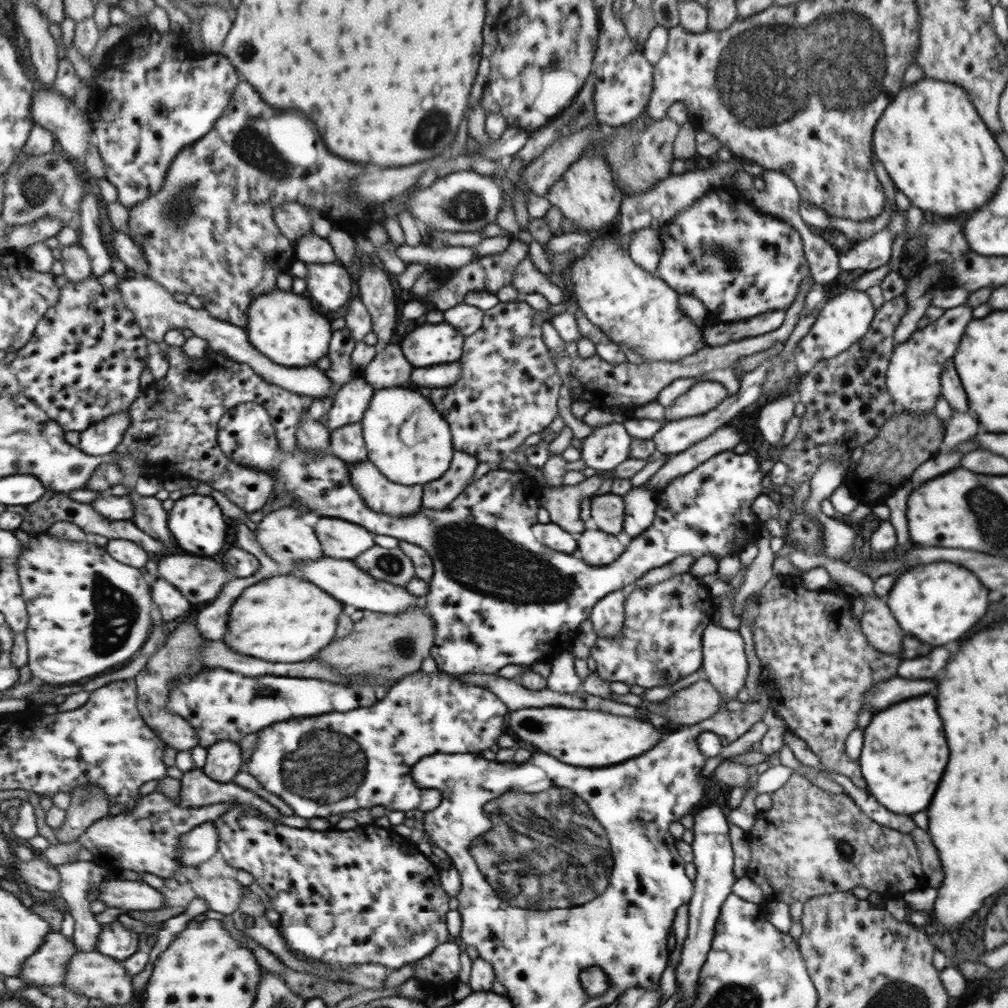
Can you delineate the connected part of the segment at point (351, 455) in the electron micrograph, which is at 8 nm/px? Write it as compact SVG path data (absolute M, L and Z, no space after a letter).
M361 421L333 430L332 451L349 464L369 460Z

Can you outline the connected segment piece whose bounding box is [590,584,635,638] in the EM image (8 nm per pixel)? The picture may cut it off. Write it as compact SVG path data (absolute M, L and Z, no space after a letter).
M630 584L624 589L608 594L592 609L590 622L594 632L602 638L615 638L621 634L625 619L625 600L635 590Z

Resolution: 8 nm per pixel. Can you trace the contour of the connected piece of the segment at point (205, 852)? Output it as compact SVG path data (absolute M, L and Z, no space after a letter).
M215 820L205 822L181 836L179 855L184 866L198 866L216 856L221 836Z

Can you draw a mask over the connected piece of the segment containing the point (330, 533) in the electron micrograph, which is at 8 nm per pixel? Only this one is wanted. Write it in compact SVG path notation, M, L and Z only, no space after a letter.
M322 517L315 526L316 531L319 532L320 541L324 544L324 553L326 557L354 560L356 556L360 556L376 545L372 532L368 532L362 526L348 522L342 518Z

